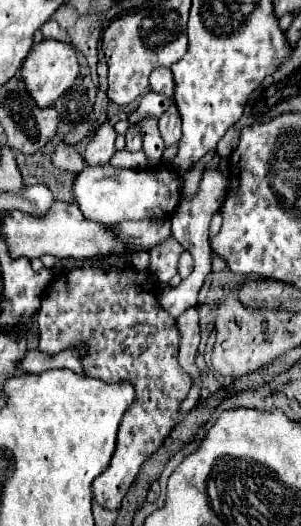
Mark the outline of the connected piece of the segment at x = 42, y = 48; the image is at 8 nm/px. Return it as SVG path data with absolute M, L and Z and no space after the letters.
M43 40L43 42L37 42L33 48L31 48L31 54L25 58L21 70L19 70L19 76L21 80L27 84L33 100L37 102L37 106L51 106L77 78L79 74L79 64L77 64L77 54L75 54L75 48L67 42L61 42L61 40Z

